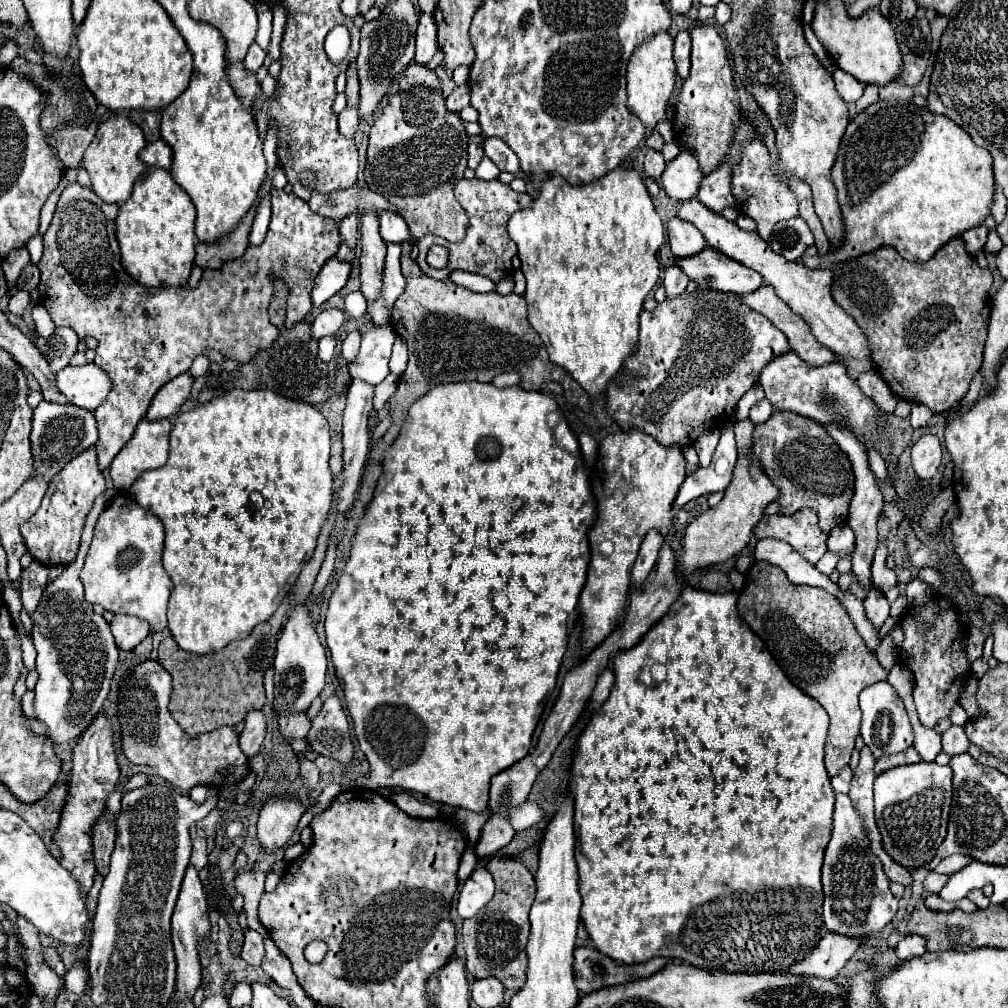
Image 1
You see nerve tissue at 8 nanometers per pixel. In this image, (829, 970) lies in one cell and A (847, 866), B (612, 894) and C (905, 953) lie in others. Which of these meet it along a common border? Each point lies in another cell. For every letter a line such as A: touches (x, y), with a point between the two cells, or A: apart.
A: touches (844, 935)
B: touches (807, 952)
C: apart

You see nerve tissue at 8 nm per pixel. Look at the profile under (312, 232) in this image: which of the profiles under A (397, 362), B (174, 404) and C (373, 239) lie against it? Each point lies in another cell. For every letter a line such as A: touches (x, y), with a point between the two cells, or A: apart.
A: apart
B: touches (160, 389)
C: apart

